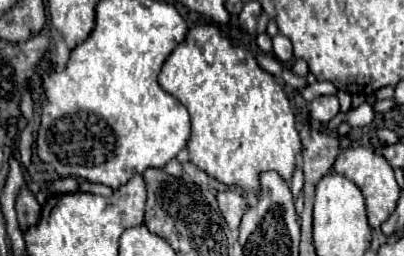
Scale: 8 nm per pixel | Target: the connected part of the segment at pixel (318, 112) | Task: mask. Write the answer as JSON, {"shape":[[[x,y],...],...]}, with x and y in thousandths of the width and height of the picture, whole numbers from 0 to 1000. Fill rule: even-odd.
{"shape":[[[795,371],[765,402],[765,449],[775,473],[809,480],[819,457],[839,441],[839,387],[834,371]]]}

